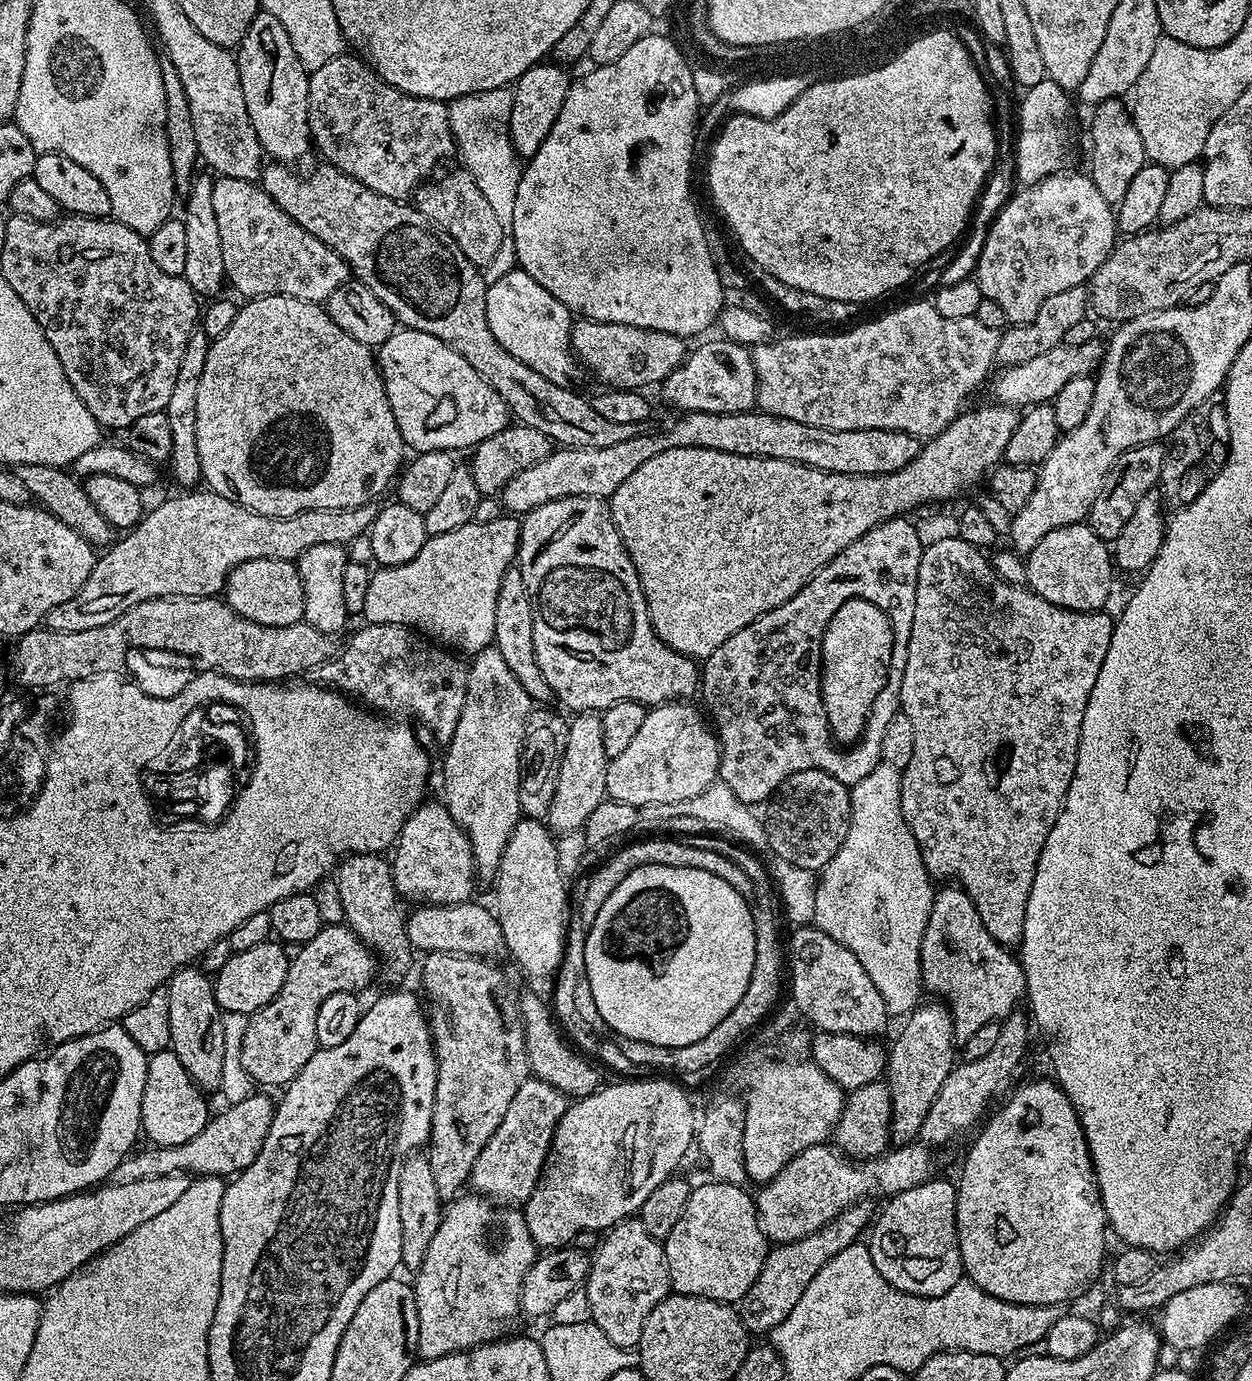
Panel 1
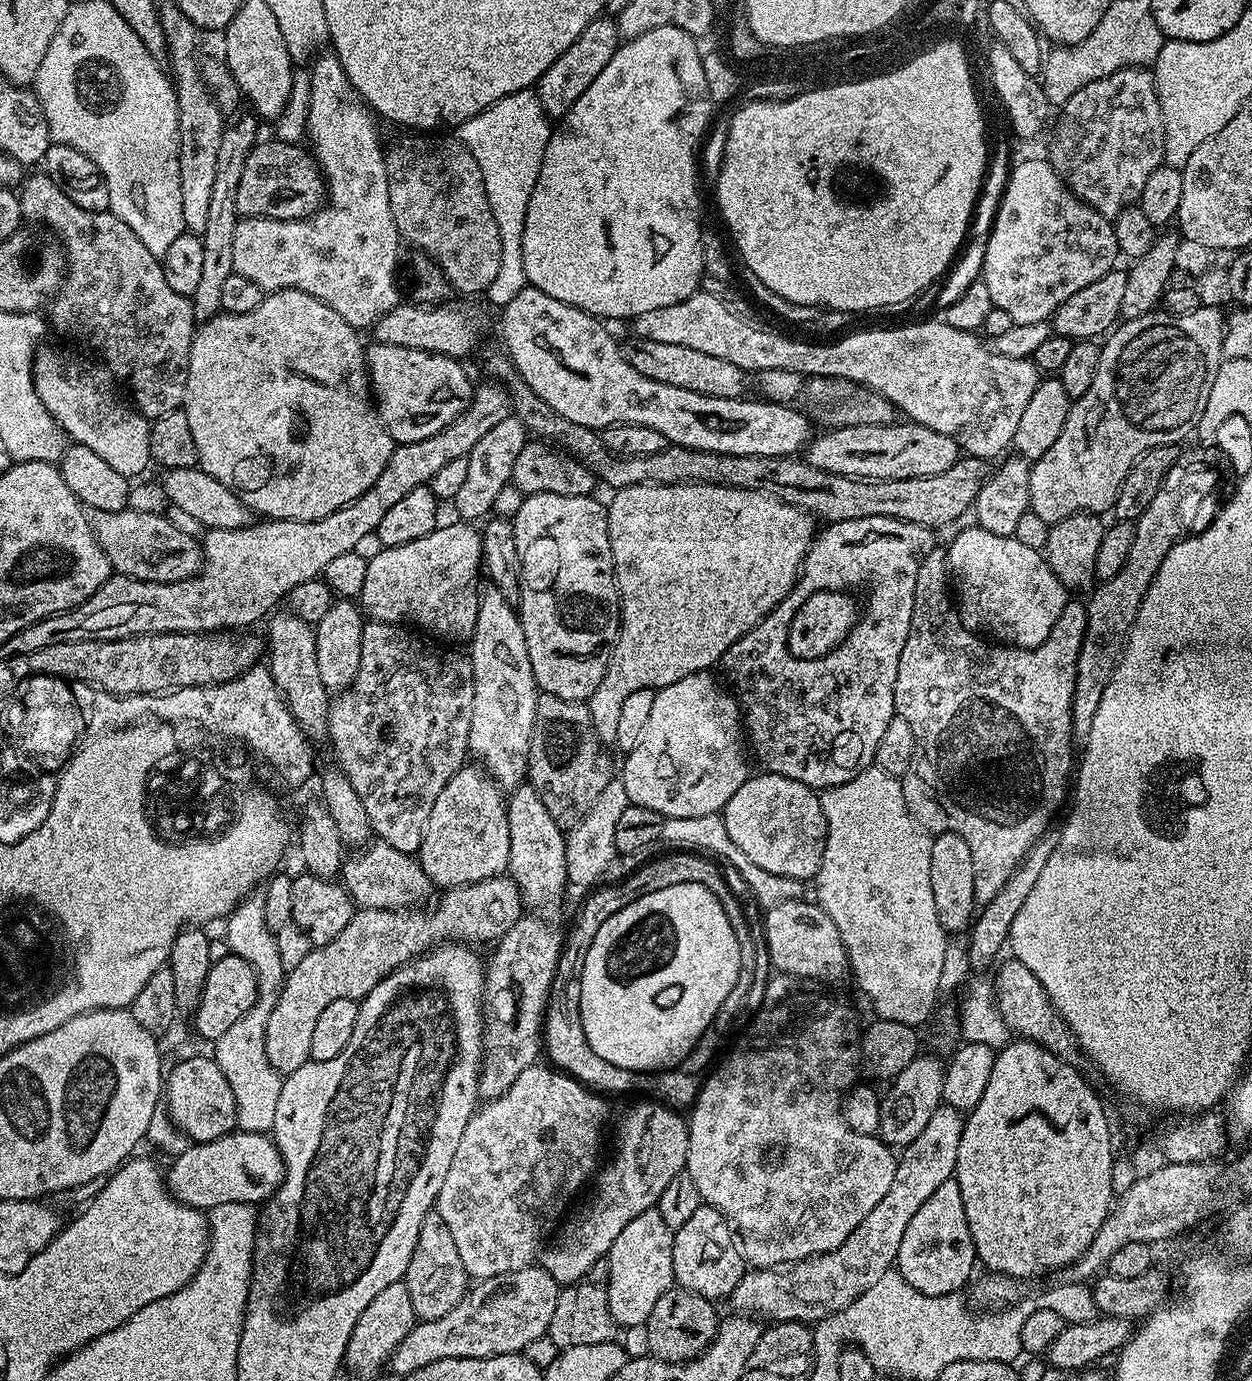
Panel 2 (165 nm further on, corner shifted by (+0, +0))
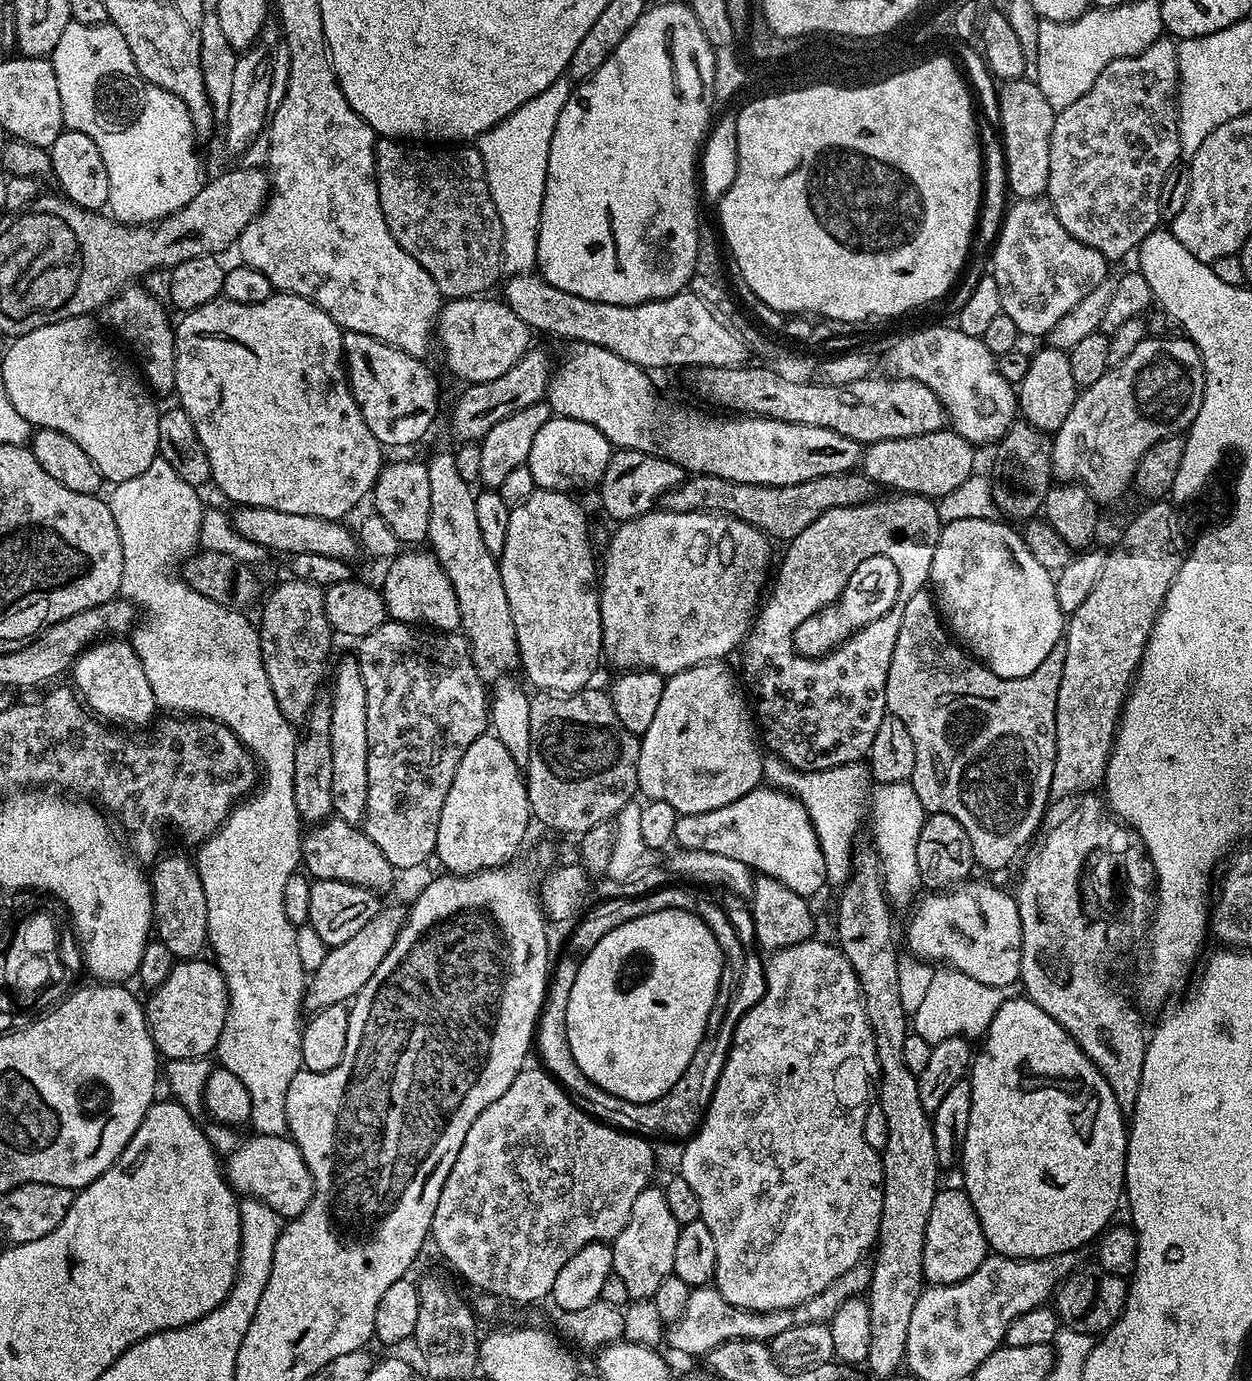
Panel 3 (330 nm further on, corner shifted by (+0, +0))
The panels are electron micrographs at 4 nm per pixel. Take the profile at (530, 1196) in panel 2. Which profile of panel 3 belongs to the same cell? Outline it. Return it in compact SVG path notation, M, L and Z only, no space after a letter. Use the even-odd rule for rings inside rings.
M526 1066L514 1078L514 1082L510 1082L510 1090L506 1090L506 1094L502 1094L502 1098L498 1098L498 1102L490 1102L490 1106L486 1106L486 1110L482 1110L482 1114L478 1114L478 1118L474 1118L474 1126L470 1126L470 1130L466 1134L466 1142L462 1142L462 1150L458 1150L458 1158L454 1158L454 1170L450 1170L450 1178L446 1178L446 1182L442 1186L442 1194L438 1194L438 1206L434 1206L434 1218L432 1219L432 1231L430 1233L431 1243L436 1243L436 1248L442 1255L448 1259L448 1264L452 1268L456 1268L456 1272L468 1284L480 1288L481 1293L489 1296L495 1296L501 1301L513 1300L516 1304L532 1304L535 1300L547 1301L552 1295L552 1287L554 1286L554 1278L558 1278L558 1270L562 1270L562 1266L566 1266L566 1262L570 1262L570 1258L574 1258L574 1254L578 1254L578 1250L582 1250L582 1246L587 1244L595 1244L597 1242L611 1242L616 1239L618 1234L622 1234L622 1226L626 1226L626 1222L630 1220L630 1209L634 1206L634 1198L638 1198L638 1194L642 1194L642 1190L649 1187L653 1183L652 1166L656 1160L652 1157L652 1148L647 1139L637 1136L635 1132L622 1132L619 1128L613 1128L611 1124L603 1120L595 1120L592 1116L586 1115L576 1103L572 1101L572 1097L568 1095L565 1089L561 1088L557 1080L552 1079L543 1067Z

